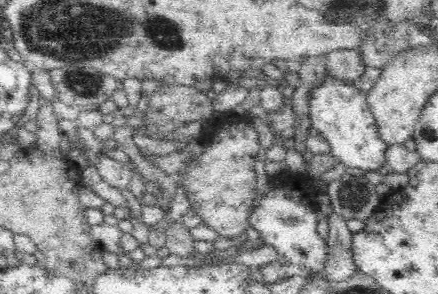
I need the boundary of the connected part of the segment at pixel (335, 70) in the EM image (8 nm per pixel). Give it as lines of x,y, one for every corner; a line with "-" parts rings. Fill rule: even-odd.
338,49
331,51
326,54
326,58
326,75
331,79
338,79
347,84
351,84
356,79
359,79
366,68
356,49

